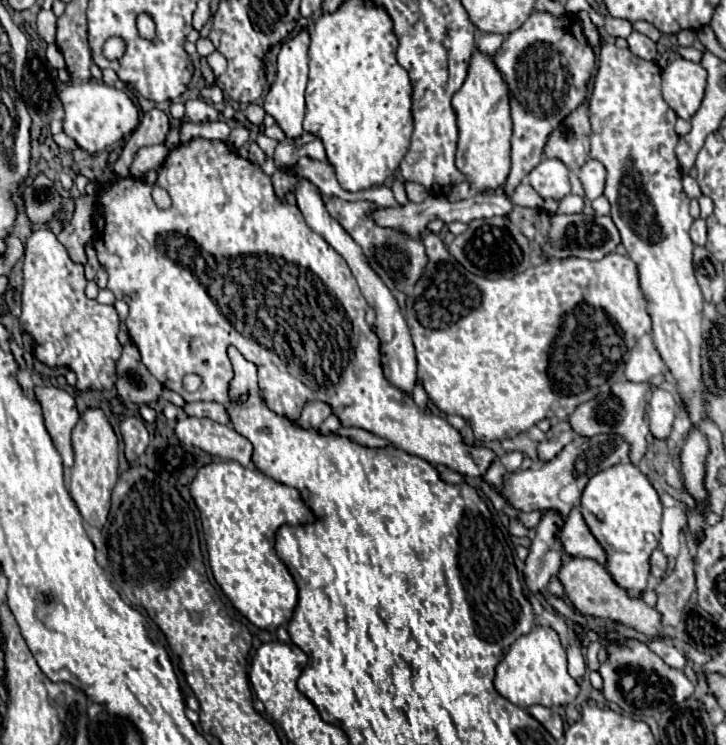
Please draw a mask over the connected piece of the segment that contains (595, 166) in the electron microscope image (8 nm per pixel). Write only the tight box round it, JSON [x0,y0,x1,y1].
[578,159,606,199]

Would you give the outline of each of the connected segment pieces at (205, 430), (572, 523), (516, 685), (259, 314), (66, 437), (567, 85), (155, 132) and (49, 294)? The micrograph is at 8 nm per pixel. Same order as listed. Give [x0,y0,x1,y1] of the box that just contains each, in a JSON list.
[[176,417,254,467],[558,509,606,563],[494,625,578,709],[94,139,494,477],[34,387,80,467],[492,11,598,195],[113,109,170,176],[22,229,122,389]]

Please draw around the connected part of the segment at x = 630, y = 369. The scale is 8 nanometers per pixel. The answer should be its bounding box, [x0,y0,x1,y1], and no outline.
[624,335,664,383]

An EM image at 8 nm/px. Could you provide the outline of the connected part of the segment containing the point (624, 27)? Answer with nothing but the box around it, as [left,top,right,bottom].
[590,9,634,37]

